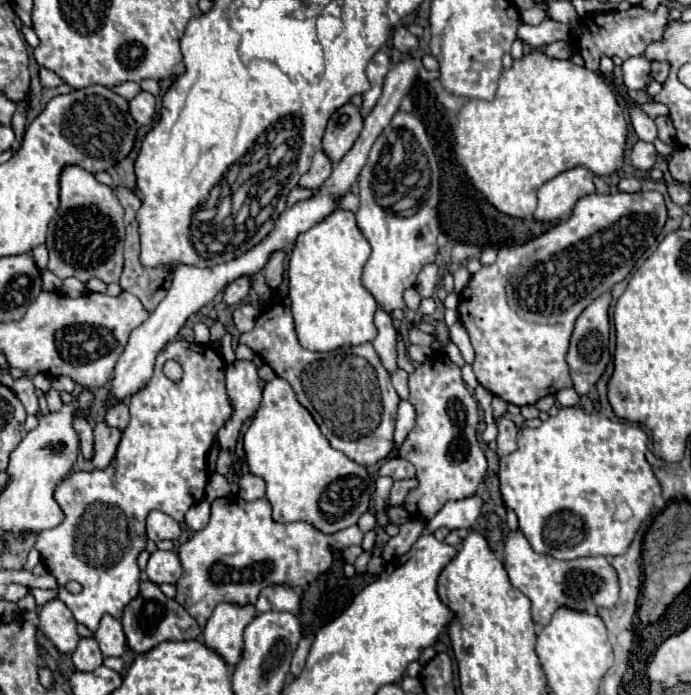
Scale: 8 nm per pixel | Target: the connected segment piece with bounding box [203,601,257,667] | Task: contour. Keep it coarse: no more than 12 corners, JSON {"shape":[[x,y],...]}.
{"shape":[[221,601],[205,625],[205,645],[233,667],[243,629],[257,613]]}

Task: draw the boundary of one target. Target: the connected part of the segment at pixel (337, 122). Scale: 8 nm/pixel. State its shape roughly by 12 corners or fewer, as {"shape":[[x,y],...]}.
{"shape":[[337,109],[323,137],[323,151],[339,161],[363,129],[361,109]]}

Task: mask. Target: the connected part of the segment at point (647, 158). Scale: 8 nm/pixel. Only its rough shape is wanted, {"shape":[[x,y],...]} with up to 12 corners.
{"shape":[[637,141],[631,149],[631,165],[649,171],[657,159],[653,143]]}

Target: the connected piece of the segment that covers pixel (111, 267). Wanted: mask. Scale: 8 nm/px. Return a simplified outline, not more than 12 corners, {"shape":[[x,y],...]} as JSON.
{"shape":[[79,165],[59,177],[47,269],[117,283],[123,207]]}

